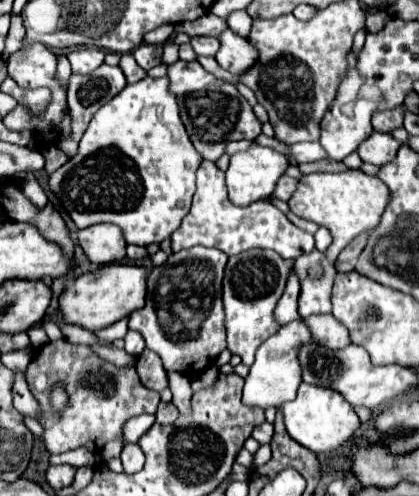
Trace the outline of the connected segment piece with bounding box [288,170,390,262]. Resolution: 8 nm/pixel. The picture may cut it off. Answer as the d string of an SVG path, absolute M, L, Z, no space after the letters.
M346 170L340 174L308 174L300 178L300 186L288 204L296 216L312 220L318 226L330 230L332 244L326 250L326 254L328 260L336 262L340 250L348 246L358 234L370 232L378 226L380 216L386 210L388 202L390 202L390 190L380 178L368 176L362 170Z

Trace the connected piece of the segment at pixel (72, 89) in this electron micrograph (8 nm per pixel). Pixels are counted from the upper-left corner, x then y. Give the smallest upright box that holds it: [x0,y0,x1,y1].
[58,64,126,156]

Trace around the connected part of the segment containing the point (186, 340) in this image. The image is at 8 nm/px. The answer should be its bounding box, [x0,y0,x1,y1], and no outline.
[130,246,228,374]

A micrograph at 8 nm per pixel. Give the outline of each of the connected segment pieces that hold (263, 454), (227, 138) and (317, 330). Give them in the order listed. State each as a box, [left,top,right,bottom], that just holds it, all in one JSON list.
[[248,444,272,470],[168,60,262,162],[302,314,350,350]]

